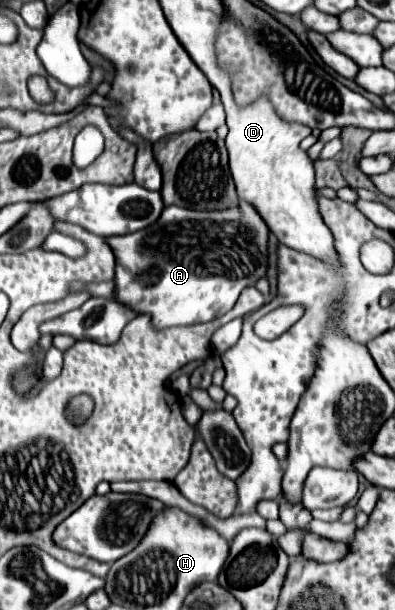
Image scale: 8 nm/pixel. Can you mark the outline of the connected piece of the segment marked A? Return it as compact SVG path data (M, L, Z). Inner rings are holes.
M248 202L222 212L198 212L180 206L168 206L148 228L106 238L106 244L112 248L116 258L114 300L132 308L136 314L148 314L156 330L210 322L232 310L246 286L256 284L266 276L268 232L268 226Z

